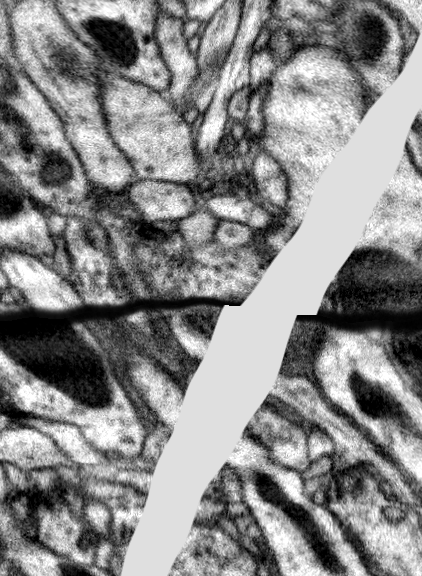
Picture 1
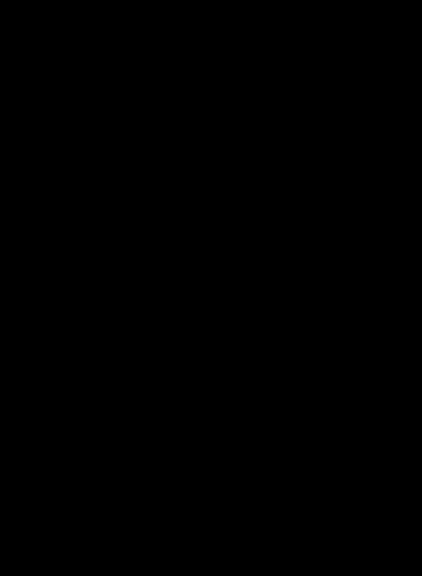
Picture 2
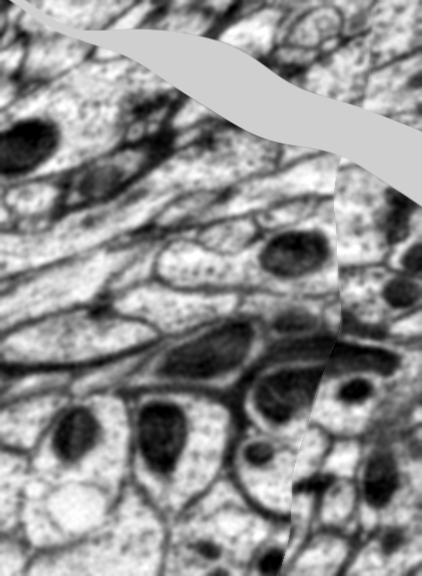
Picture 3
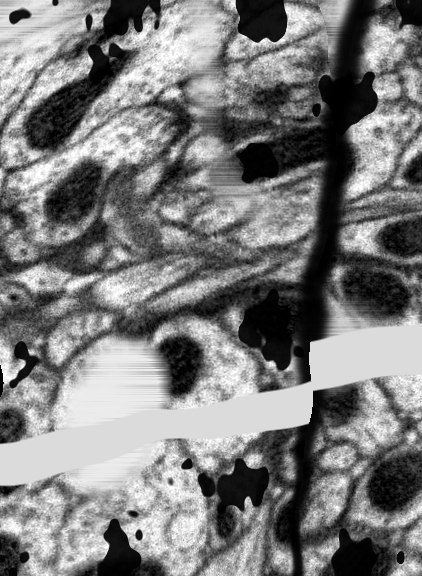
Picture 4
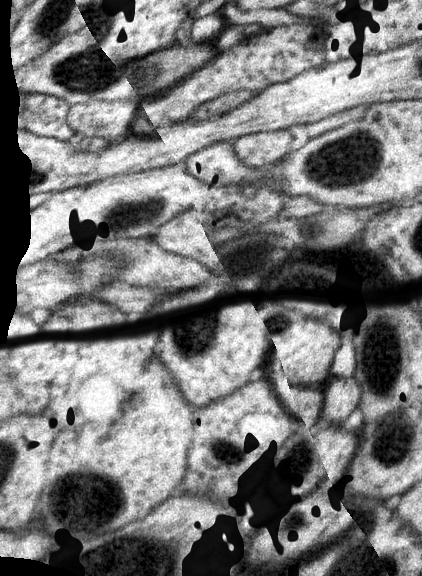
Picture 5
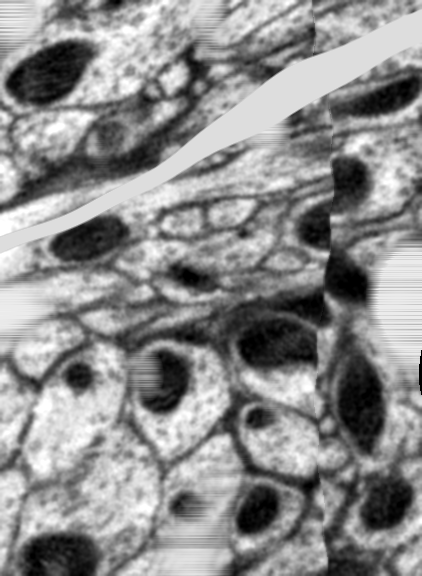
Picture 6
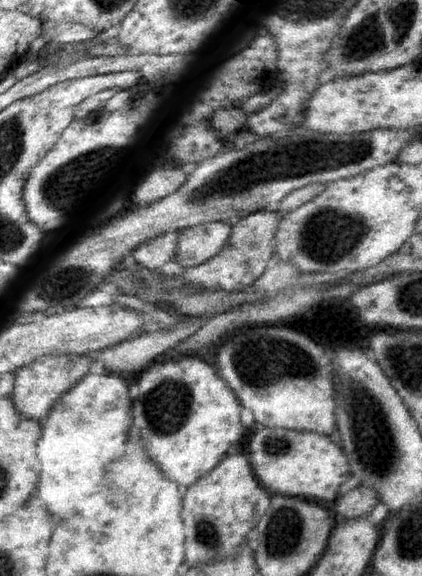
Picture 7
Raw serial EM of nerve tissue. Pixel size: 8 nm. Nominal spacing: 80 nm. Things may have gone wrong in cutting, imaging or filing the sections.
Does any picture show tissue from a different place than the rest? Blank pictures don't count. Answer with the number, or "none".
1

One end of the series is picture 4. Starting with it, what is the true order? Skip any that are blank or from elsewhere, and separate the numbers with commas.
4, 7, 6, 5, 3

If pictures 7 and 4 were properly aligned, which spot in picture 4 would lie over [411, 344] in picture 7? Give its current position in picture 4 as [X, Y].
[379, 282]

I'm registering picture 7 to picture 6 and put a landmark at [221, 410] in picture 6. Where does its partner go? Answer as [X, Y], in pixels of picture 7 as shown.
[232, 441]

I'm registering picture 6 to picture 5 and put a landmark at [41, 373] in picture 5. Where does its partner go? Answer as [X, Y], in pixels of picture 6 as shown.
[7, 440]

